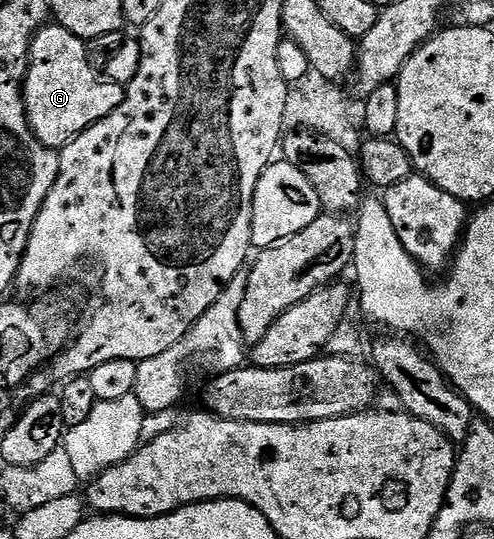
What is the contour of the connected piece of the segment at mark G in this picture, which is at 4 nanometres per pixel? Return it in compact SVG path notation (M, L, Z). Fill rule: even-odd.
M47 24L36 32L34 43L30 45L30 67L26 69L24 97L26 100L26 119L30 130L50 150L58 152L73 142L77 134L84 133L92 124L104 120L126 95L125 85L121 82L109 82L99 74L90 62L90 51L83 39L76 37L68 28L57 24Z

